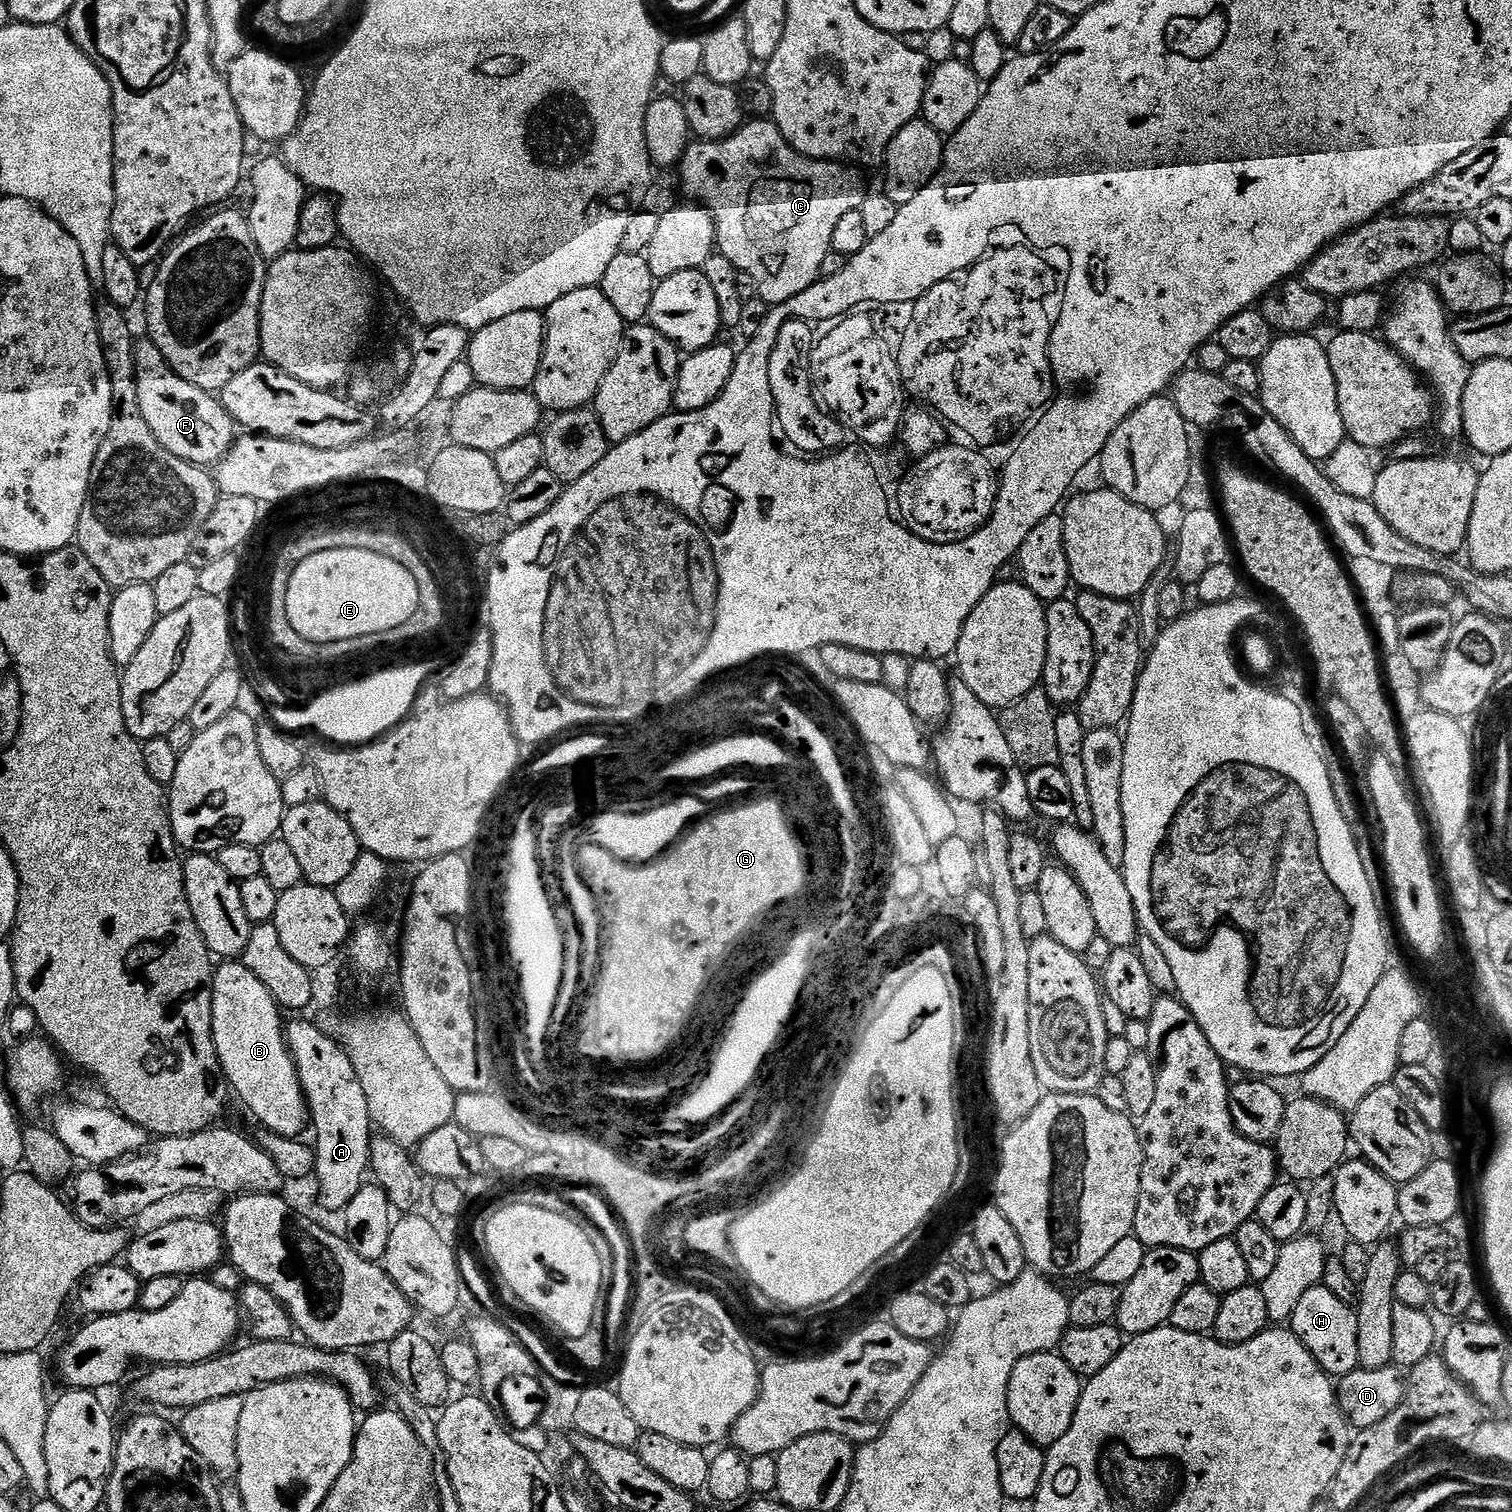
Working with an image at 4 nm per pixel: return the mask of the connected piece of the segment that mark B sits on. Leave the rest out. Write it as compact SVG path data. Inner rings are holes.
M224 962L215 969L212 978L212 1037L216 1053L220 1059L220 1070L223 1079L233 1093L240 1095L240 1100L252 1111L252 1116L264 1127L264 1130L279 1136L301 1135L300 1131L310 1124L308 1101L296 1073L296 1064L292 1061L292 1051L286 1039L286 1020L283 1020L282 1009L276 999L248 972L242 962Z

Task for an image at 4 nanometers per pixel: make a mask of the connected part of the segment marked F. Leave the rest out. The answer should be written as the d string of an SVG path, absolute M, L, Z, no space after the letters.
M151 338L136 340L134 374L136 375L136 401L146 426L154 438L170 454L191 464L215 466L228 455L238 439L238 425L230 413L220 405L213 393L202 390L182 378L166 362L162 350Z

